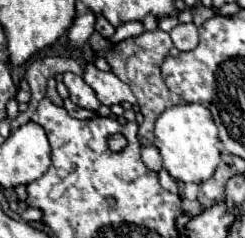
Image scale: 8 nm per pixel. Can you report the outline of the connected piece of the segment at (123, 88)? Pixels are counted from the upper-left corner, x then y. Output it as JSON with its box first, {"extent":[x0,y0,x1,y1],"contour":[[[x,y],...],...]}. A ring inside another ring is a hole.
{"extent":[83,61,137,105],"contour":[[[93,61],[87,63],[83,79],[97,93],[97,99],[103,105],[115,105],[123,102],[128,102],[132,105],[137,104],[137,99],[129,85],[123,83],[112,72],[99,71]]]}

